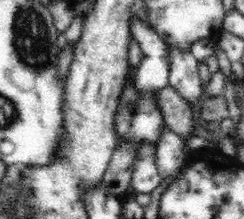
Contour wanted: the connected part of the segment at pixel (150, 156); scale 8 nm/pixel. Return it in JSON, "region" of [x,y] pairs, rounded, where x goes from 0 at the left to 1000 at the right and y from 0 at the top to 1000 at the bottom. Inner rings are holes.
{"region":[[[586,648],[557,680],[557,726],[541,781],[533,872],[545,881],[619,881],[660,831],[643,785],[639,662],[627,648]]]}

